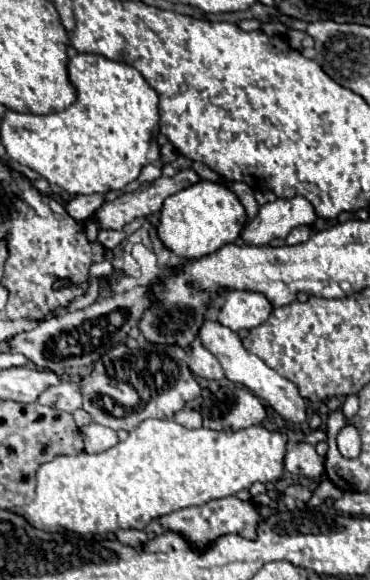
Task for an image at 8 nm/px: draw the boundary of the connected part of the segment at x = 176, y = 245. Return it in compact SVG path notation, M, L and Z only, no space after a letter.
M201 180L165 199L161 207L157 235L171 253L185 261L193 261L215 253L223 245L235 243L241 235L245 221L245 209L235 193L219 183Z

